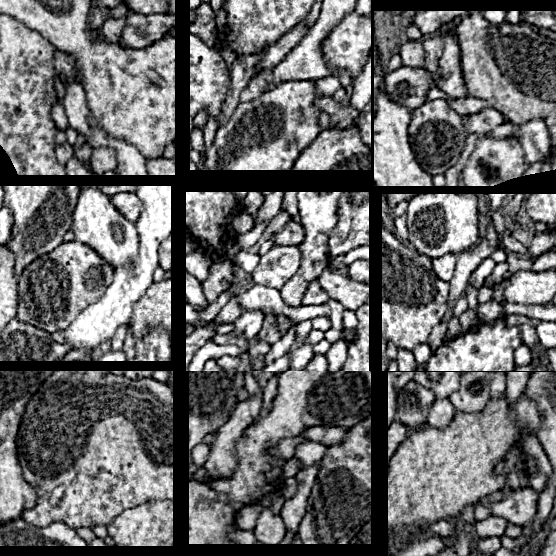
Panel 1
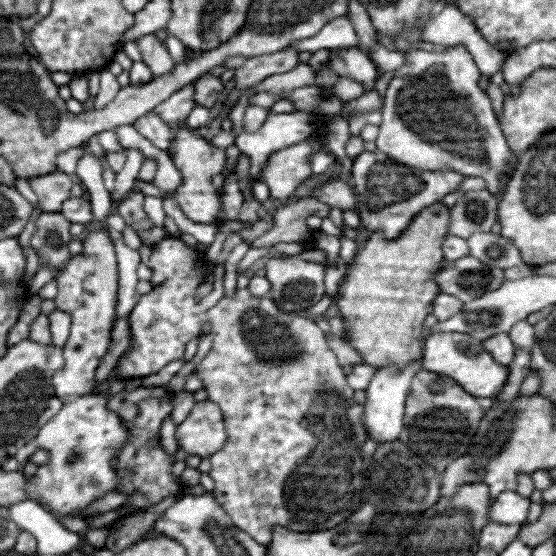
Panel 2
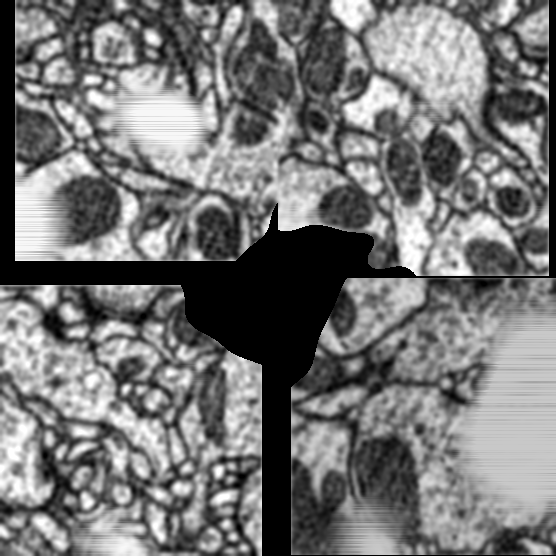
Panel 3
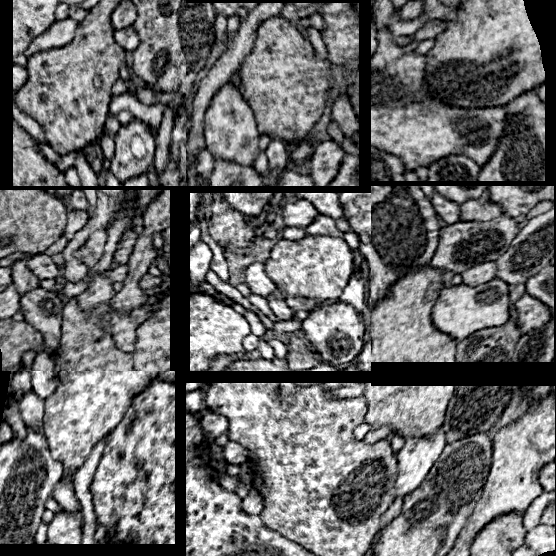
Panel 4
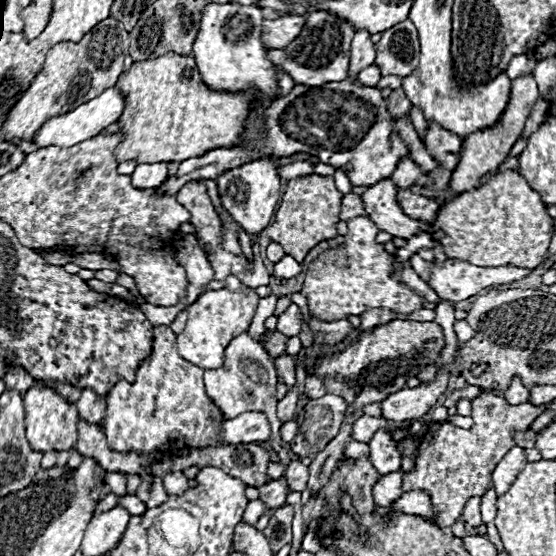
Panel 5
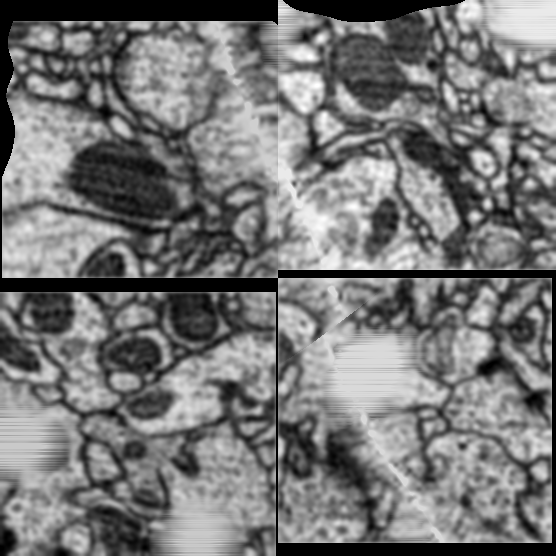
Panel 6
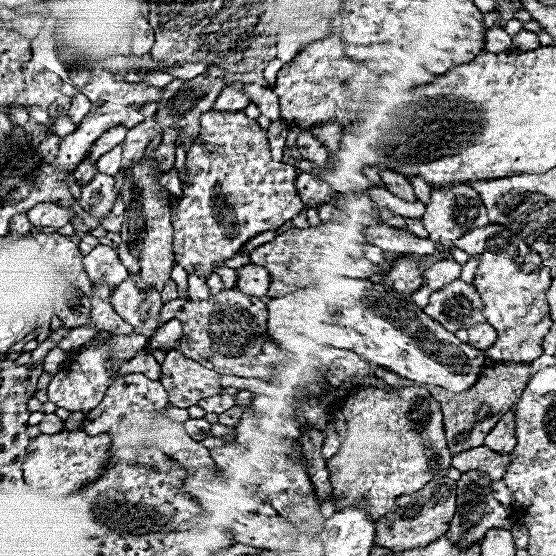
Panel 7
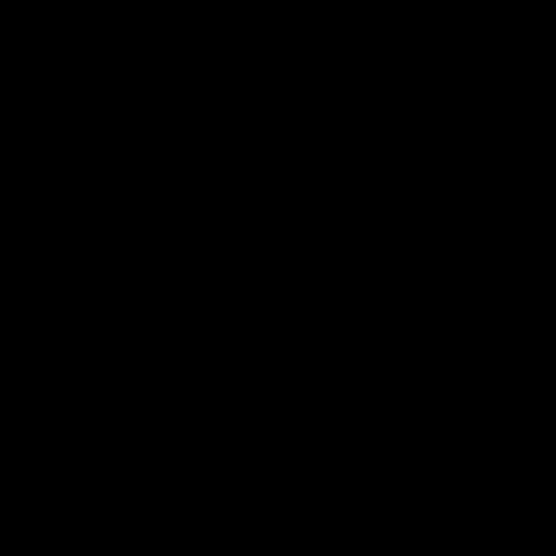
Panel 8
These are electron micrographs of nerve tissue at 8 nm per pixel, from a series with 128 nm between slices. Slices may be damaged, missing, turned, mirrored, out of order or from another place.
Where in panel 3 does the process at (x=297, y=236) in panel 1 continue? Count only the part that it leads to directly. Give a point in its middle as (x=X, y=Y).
(x=201, y=14)

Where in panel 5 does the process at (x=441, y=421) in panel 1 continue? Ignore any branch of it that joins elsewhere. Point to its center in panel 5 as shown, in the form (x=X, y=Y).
(x=369, y=75)

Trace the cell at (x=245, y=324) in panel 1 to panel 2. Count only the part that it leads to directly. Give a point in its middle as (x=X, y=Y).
(x=124, y=180)

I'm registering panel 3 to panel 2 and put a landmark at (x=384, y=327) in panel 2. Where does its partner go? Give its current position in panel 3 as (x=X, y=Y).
(x=422, y=58)

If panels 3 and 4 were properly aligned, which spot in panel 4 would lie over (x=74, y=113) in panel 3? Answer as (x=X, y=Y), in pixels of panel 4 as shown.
(x=315, y=165)

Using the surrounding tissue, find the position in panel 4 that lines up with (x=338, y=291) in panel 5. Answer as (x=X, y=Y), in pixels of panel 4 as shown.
(x=222, y=246)

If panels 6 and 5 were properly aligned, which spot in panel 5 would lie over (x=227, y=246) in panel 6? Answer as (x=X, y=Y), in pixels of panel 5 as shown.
(x=384, y=174)

